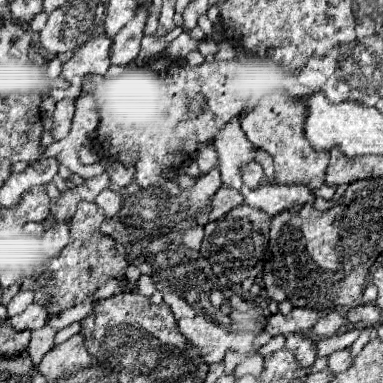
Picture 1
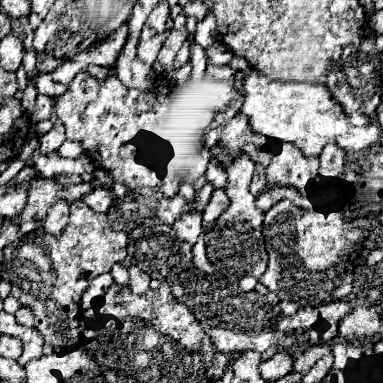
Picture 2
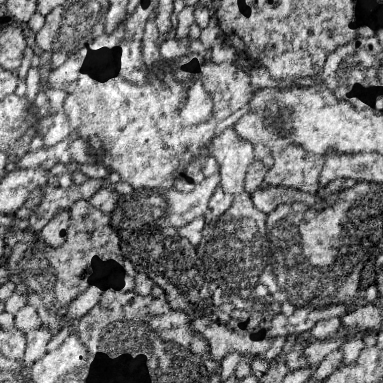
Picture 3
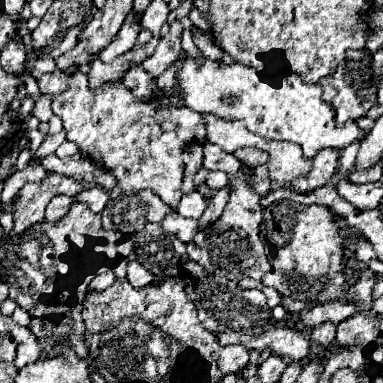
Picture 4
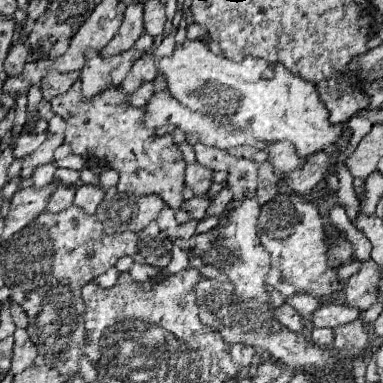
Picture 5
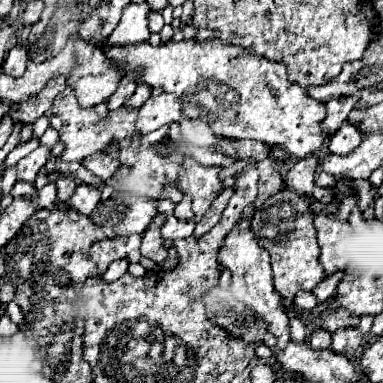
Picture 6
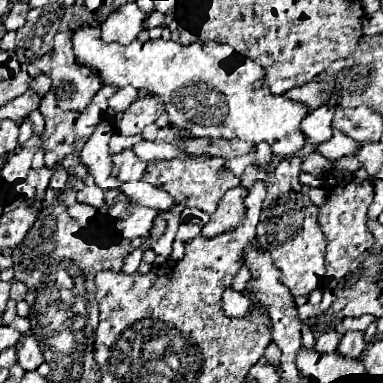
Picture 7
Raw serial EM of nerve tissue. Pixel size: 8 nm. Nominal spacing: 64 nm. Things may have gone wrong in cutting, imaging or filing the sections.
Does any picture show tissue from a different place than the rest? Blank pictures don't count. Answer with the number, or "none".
none

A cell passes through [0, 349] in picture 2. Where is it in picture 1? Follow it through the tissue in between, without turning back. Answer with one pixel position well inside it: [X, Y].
[5, 340]

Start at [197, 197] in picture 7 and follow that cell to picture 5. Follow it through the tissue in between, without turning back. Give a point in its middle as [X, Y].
[198, 178]

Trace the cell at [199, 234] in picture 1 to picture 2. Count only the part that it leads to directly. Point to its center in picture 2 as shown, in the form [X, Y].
[189, 228]

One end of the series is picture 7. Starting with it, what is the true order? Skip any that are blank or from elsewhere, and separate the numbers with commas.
7, 6, 5, 4, 2, 3, 1

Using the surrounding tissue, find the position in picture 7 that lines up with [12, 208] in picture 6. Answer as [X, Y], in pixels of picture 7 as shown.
[23, 207]

